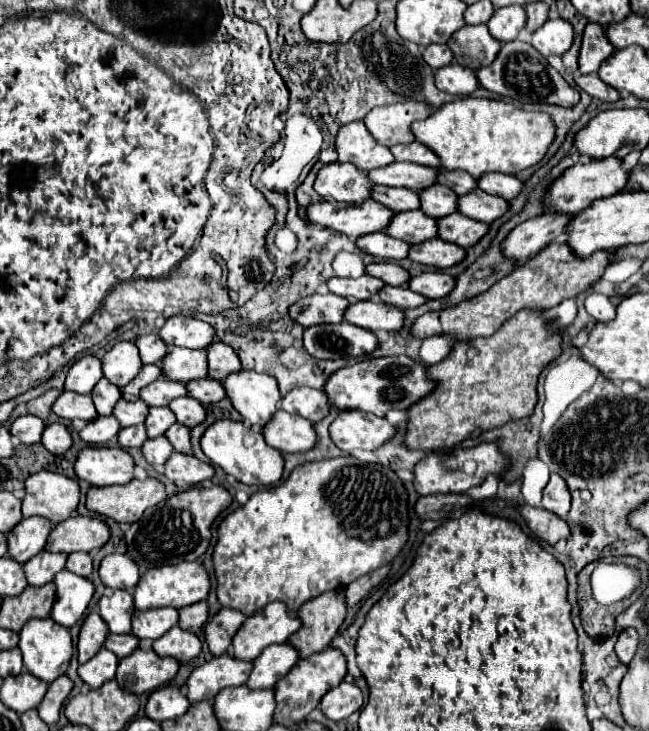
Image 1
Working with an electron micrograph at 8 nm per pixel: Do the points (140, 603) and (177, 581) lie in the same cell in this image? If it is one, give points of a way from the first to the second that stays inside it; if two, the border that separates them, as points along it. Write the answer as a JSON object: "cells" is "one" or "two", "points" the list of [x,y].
{"cells":"one","points":[[157,596],[168,577],[177,580]]}

